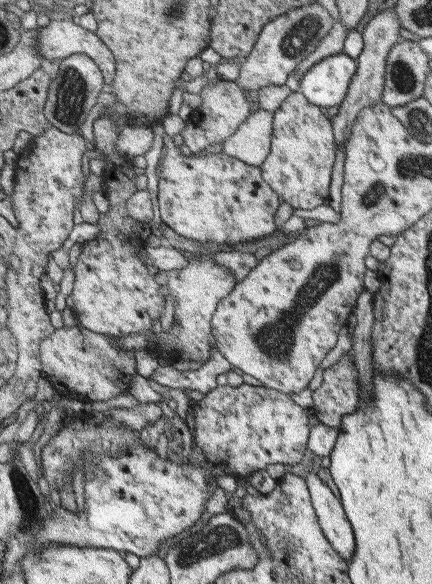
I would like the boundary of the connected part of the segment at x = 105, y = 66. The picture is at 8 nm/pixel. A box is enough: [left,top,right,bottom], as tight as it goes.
[37,20,115,84]

